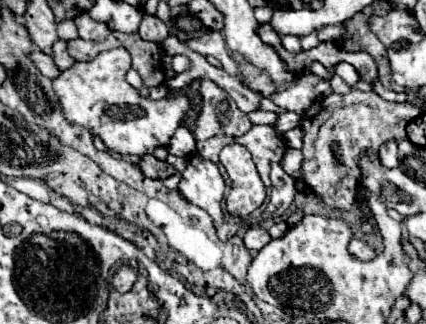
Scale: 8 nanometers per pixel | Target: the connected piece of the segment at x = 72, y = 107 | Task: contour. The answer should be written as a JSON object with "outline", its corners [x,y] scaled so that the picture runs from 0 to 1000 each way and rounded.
{"outline":[[[272,148],[272,154],[230,167],[230,179],[211,185],[211,191],[174,191],[174,204],[164,216],[146,222],[136,241],[122,247],[122,265],[127,265],[127,284],[136,290],[155,377],[211,401],[211,414],[230,420],[258,469],[338,481],[338,475],[357,475],[371,451],[394,451],[404,414],[427,383],[427,364],[441,346],[446,321],[441,321],[441,302],[432,284],[399,284],[385,309],[333,302],[324,290],[324,278],[296,253],[296,222],[305,210],[310,210],[305,167],[286,148]]]}

